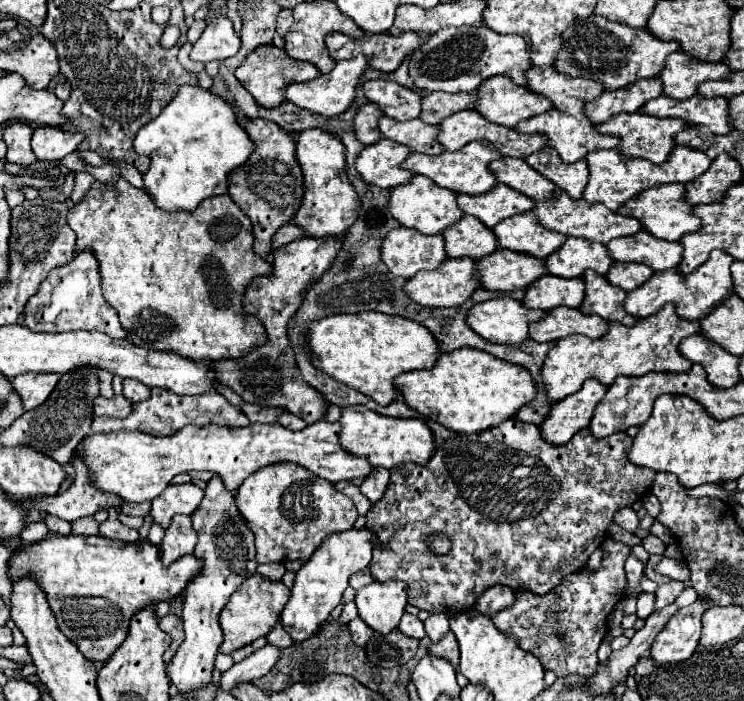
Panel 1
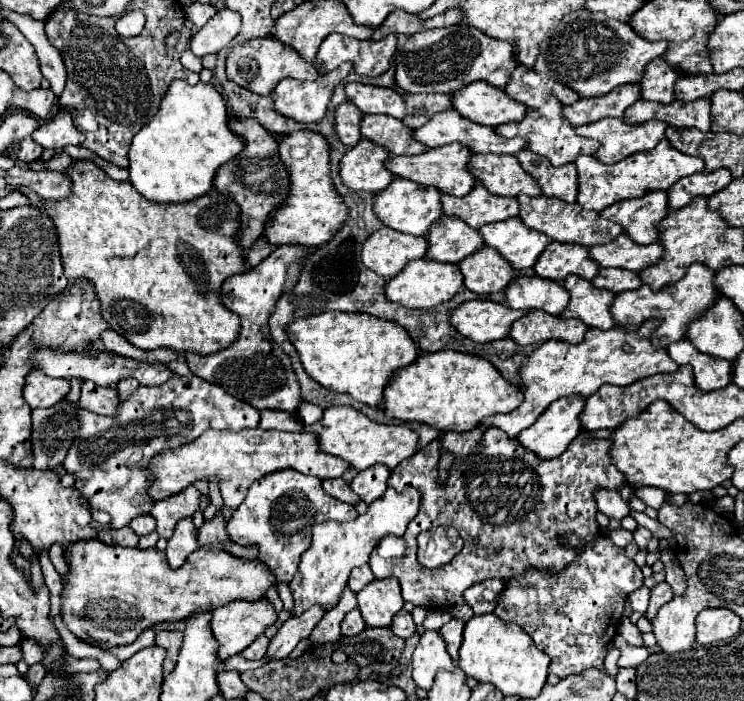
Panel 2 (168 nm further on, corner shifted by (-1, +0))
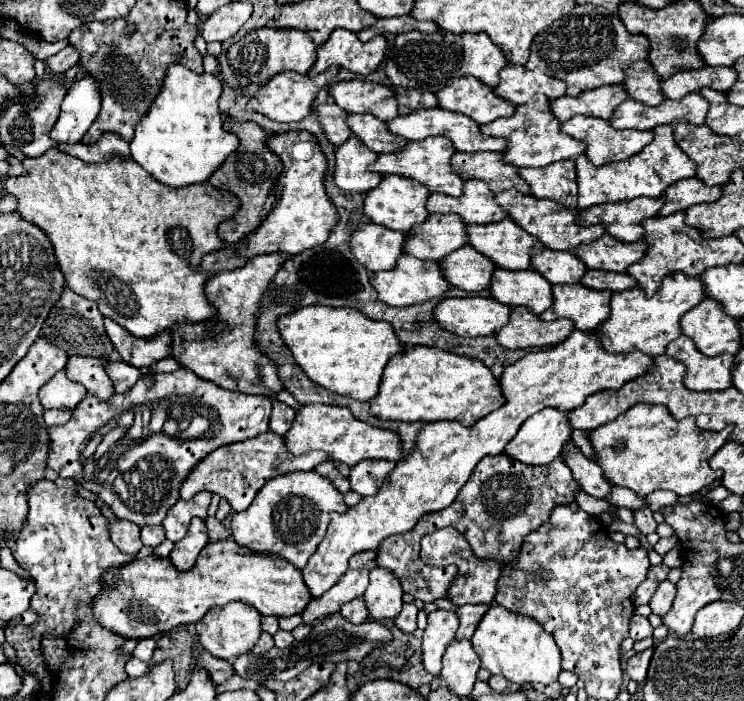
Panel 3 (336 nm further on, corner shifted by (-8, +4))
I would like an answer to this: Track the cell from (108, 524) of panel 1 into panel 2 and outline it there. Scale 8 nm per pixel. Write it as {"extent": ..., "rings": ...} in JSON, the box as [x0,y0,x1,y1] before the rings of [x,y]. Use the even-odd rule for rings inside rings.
{"extent":[98,526,138,546],"rings":[[[124,526],[120,530],[108,528],[108,530],[98,530],[98,540],[104,544],[112,544],[112,546],[138,546],[138,536],[130,526]]]}

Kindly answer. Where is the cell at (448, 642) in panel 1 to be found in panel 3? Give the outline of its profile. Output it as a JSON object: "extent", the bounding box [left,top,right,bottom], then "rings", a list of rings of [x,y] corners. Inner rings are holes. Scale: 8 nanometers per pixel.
{"extent":[457,604,491,638],"rings":[[[475,604],[475,606],[461,606],[457,608],[457,616],[461,620],[459,630],[457,630],[457,638],[471,638],[477,624],[481,622],[483,614],[491,608],[491,604]]]}

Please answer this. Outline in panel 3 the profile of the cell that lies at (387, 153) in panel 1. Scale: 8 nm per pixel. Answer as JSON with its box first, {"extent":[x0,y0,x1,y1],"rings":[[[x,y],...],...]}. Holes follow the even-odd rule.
{"extent":[333,136,381,194],"rings":[[[351,136],[335,150],[333,182],[345,192],[365,194],[369,188],[375,188],[381,182],[379,174],[369,172],[369,166],[375,158],[377,158],[375,152],[369,152],[365,144]]]}

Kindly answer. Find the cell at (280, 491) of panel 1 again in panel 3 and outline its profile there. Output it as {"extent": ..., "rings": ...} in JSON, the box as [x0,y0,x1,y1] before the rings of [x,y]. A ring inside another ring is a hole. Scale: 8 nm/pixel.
{"extent":[231,470,347,570],"rings":[[[313,470],[291,472],[289,476],[269,480],[269,484],[261,488],[247,510],[233,514],[231,536],[239,546],[249,548],[251,552],[283,556],[301,570],[323,540],[329,514],[345,510],[347,506],[343,502],[343,494],[337,492],[337,488],[329,480],[317,476],[317,472]]]}

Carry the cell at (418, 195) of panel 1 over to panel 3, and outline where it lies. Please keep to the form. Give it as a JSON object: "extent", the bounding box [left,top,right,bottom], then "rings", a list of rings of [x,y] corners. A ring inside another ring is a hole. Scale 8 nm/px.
{"extent":[363,176,429,232],"rings":[[[383,176],[379,186],[365,192],[365,200],[363,200],[363,212],[365,216],[379,226],[391,228],[391,230],[399,230],[399,232],[407,232],[413,224],[421,224],[429,212],[425,212],[425,200],[427,200],[427,192],[425,188],[421,188],[421,184],[417,184],[415,180],[403,178],[403,176]]]}

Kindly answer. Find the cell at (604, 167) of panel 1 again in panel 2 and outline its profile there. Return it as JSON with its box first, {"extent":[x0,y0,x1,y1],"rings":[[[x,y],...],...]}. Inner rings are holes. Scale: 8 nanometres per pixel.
{"extent":[576,140,704,212],"rings":[[[662,140],[652,152],[632,154],[632,156],[628,156],[616,164],[604,164],[596,156],[578,156],[576,168],[578,168],[578,182],[580,182],[578,204],[584,210],[602,212],[604,208],[608,208],[620,200],[640,198],[652,190],[668,190],[680,178],[702,172],[704,160],[682,154],[680,150],[670,146],[668,140]]]}

